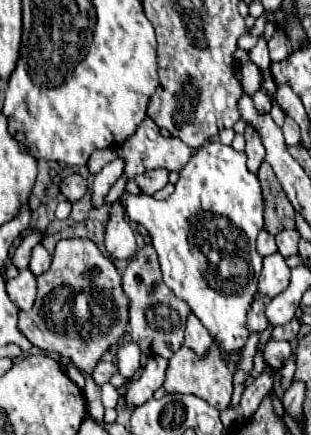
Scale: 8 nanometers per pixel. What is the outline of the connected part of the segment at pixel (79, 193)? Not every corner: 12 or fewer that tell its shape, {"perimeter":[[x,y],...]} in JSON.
{"perimeter":[[72,173],[60,191],[68,201],[78,201],[88,191],[88,181]]}

